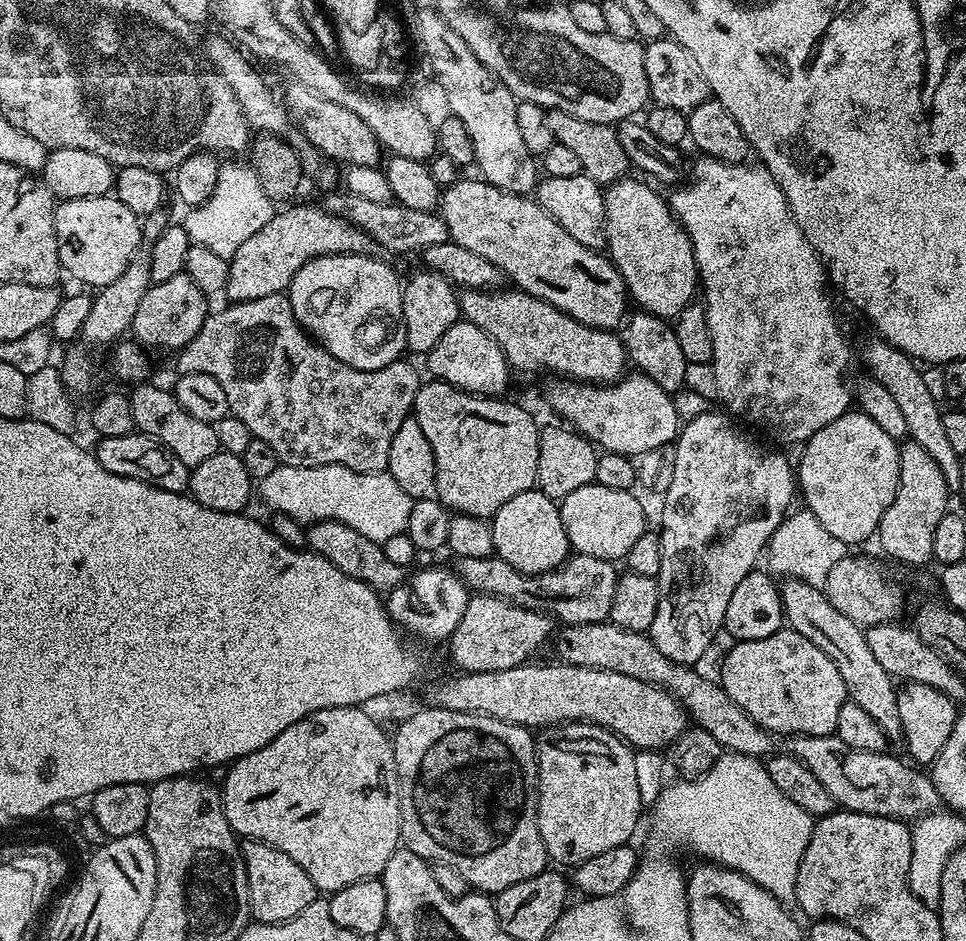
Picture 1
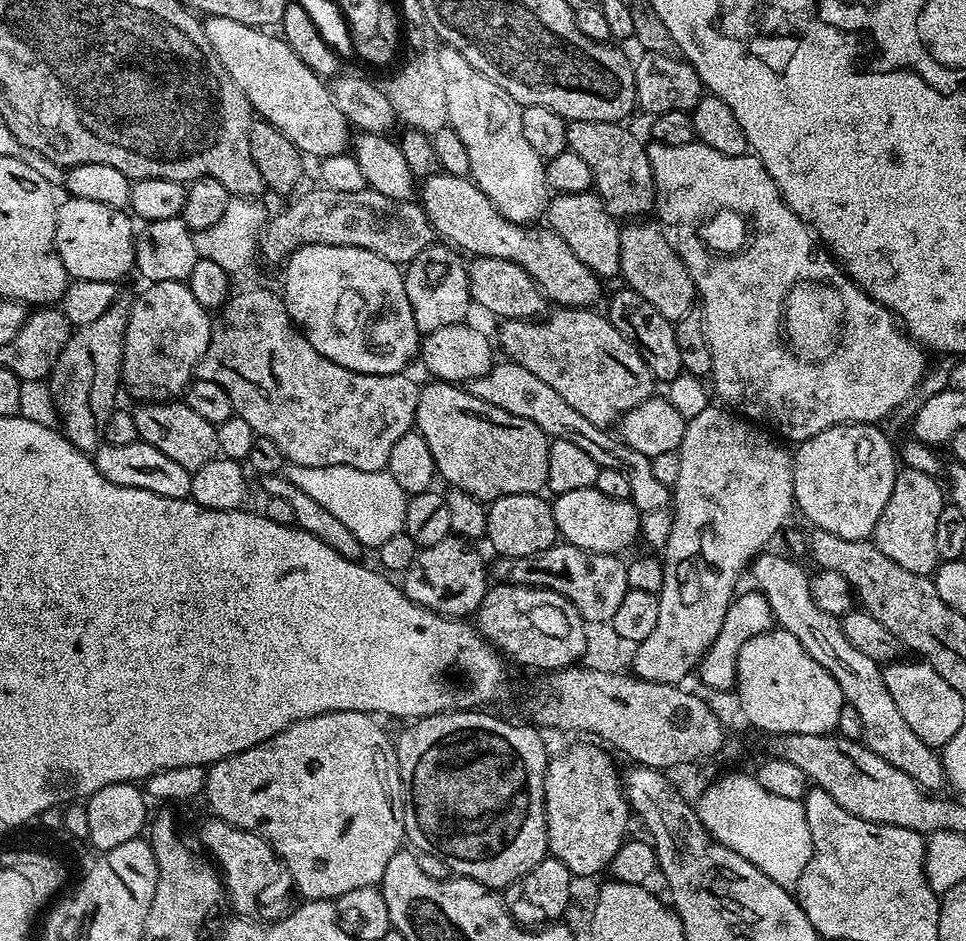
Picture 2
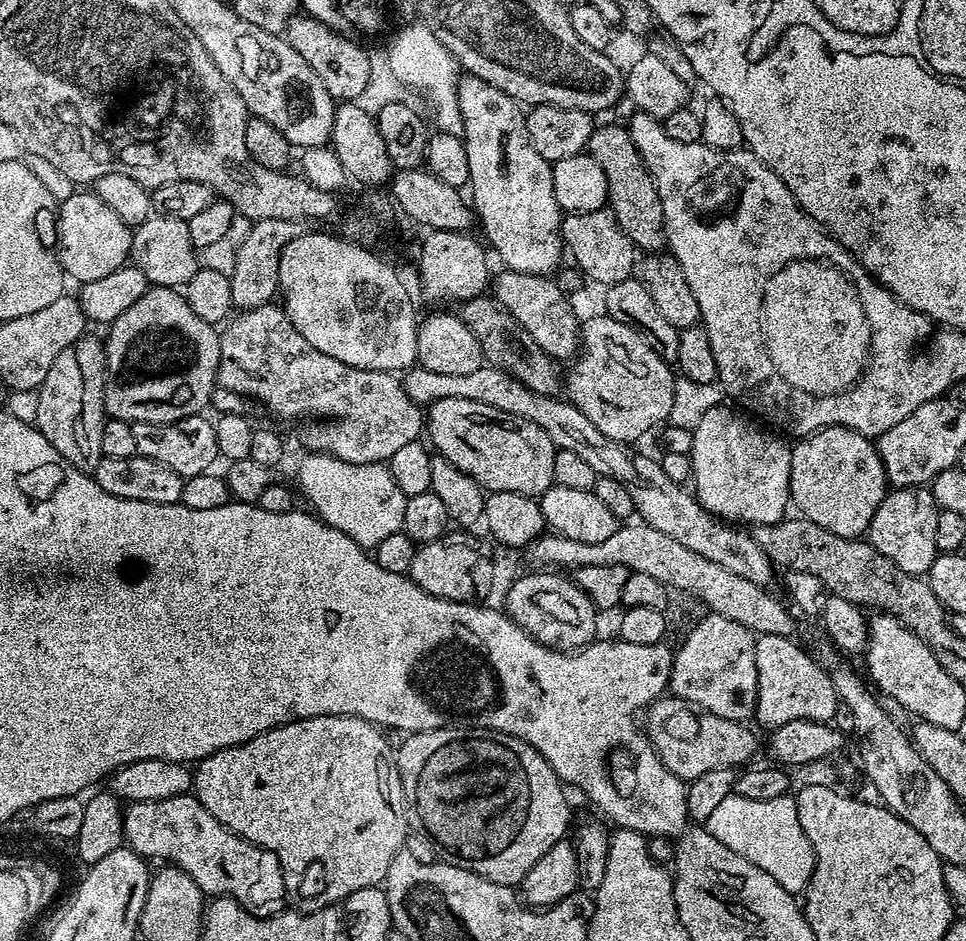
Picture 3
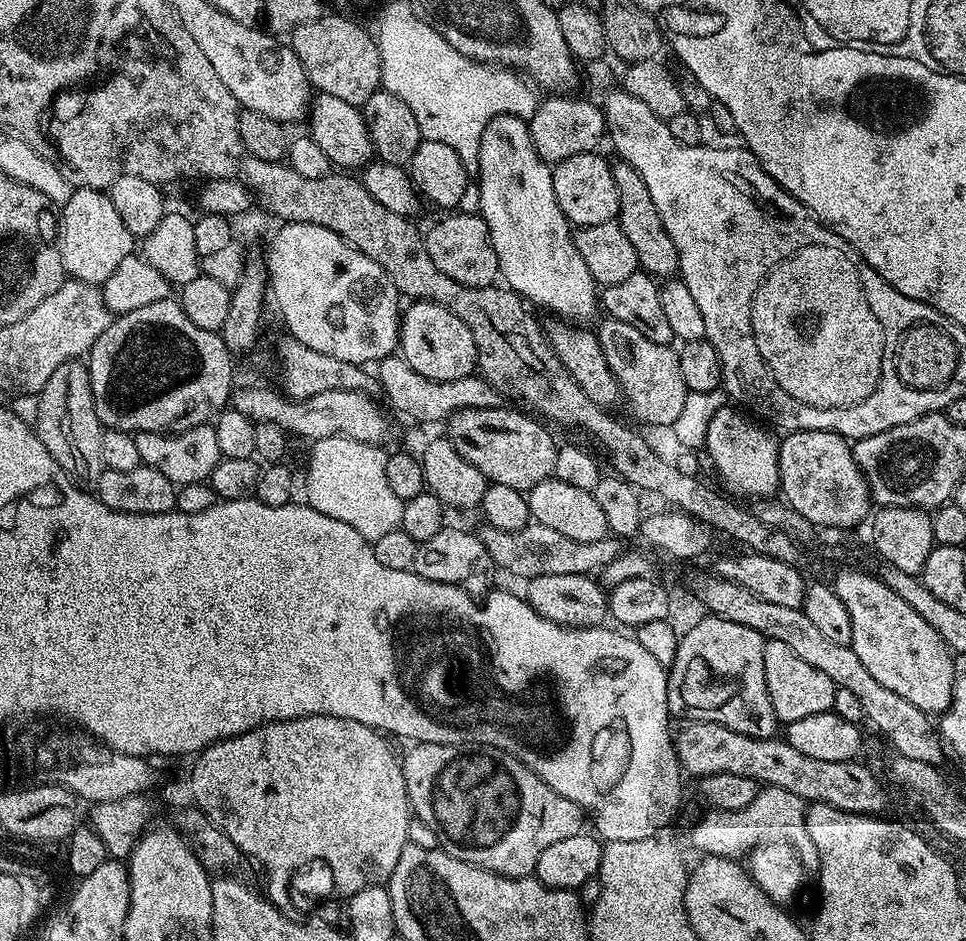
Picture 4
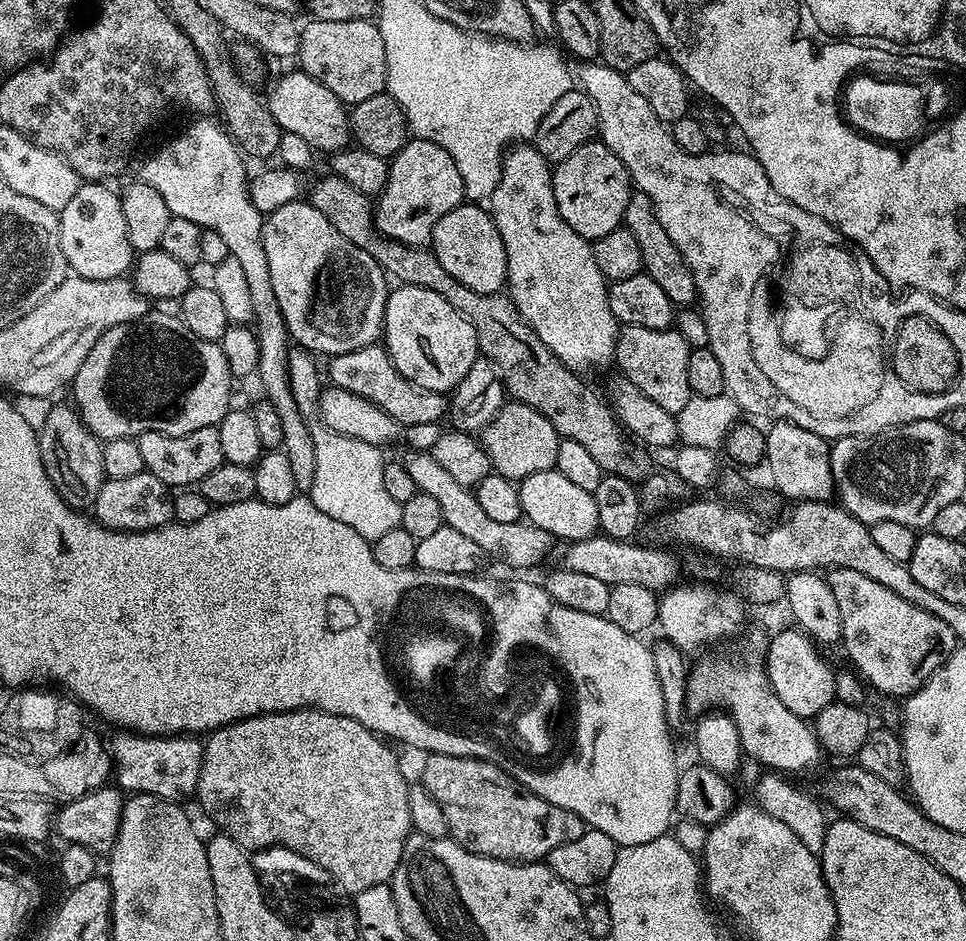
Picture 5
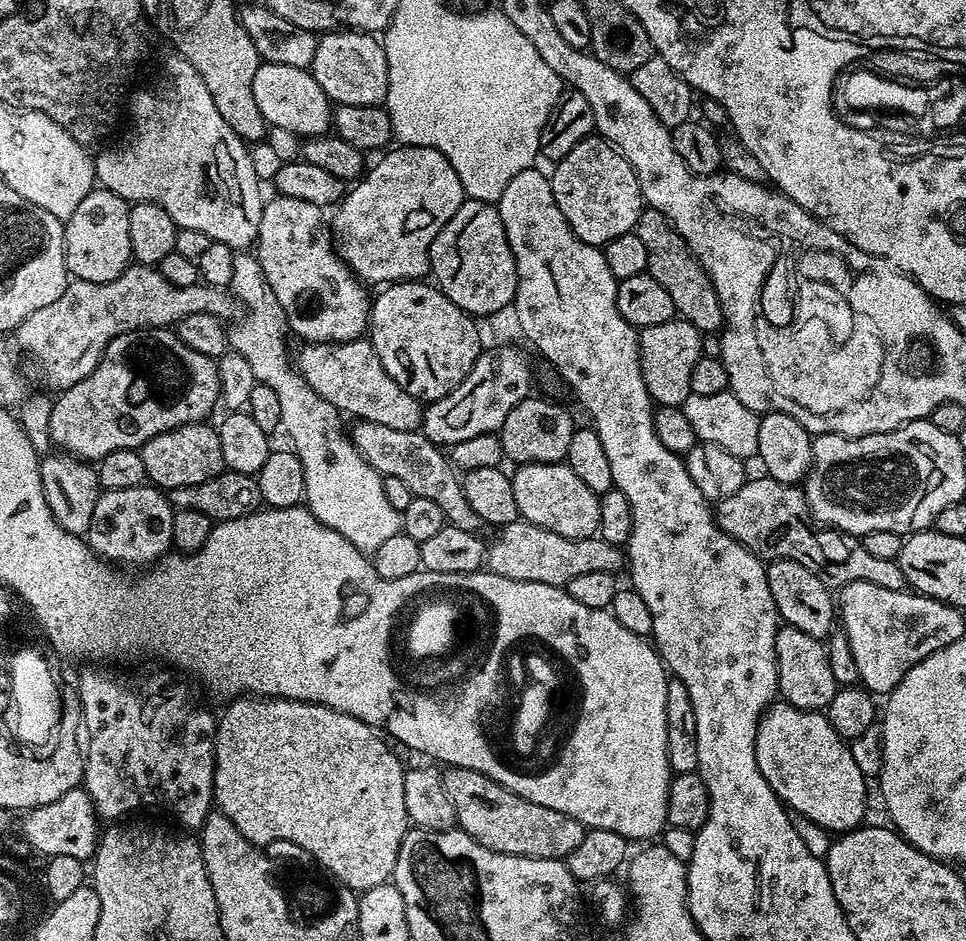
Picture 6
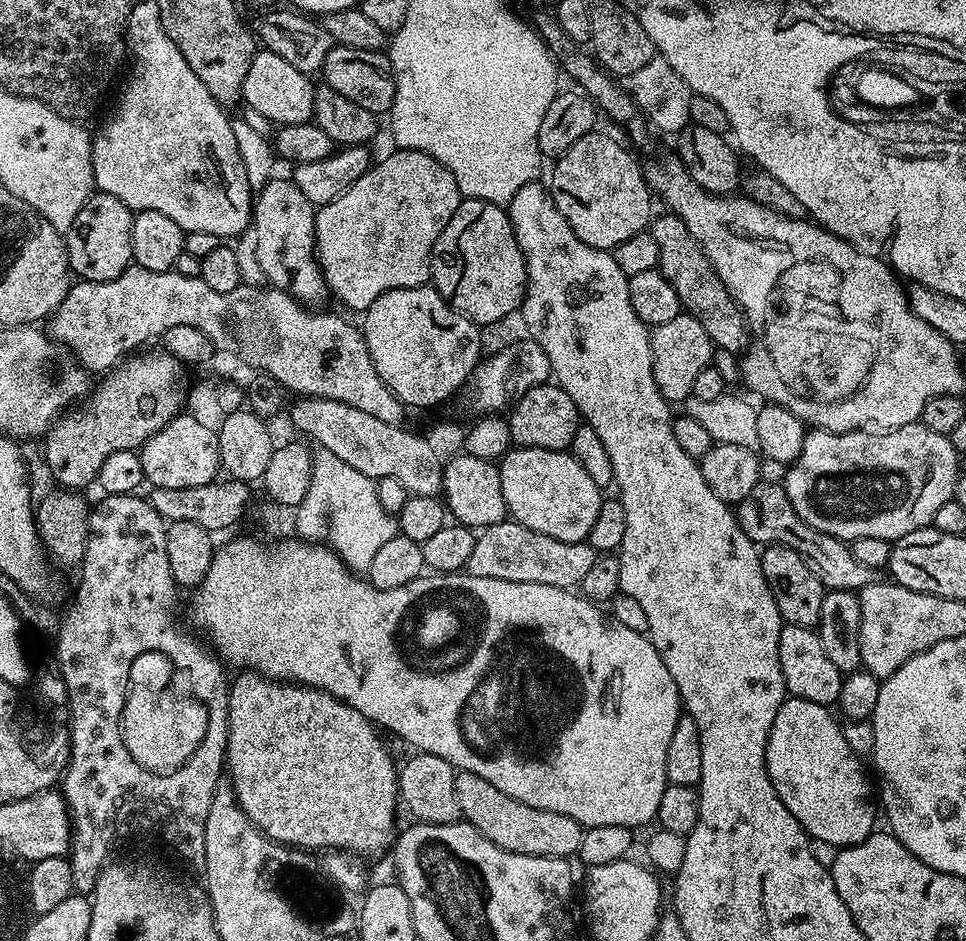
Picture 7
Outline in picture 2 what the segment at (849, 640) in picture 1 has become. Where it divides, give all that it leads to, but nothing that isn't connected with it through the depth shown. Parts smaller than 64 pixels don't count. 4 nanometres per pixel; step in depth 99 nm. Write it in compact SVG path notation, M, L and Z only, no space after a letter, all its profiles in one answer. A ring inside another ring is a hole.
M765 550L752 561L750 576L752 572L752 580L756 583L753 584L755 591L762 593L766 602L770 602L773 621L784 631L794 634L794 638L798 638L798 642L802 642L802 646L806 646L806 654L810 654L810 658L814 658L814 662L818 662L818 666L825 668L834 678L834 682L838 682L844 695L845 705L858 710L858 718L862 718L862 743L871 752L878 754L878 758L886 758L886 762L890 762L890 766L896 766L898 770L902 770L902 774L908 774L910 778L914 778L914 782L921 784L925 792L939 793L940 787L945 787L946 784L943 761L930 745L922 742L922 738L918 738L918 734L914 734L914 730L910 730L906 718L902 718L898 705L894 703L894 698L890 698L890 690L886 690L881 665L874 658L866 658L866 654L862 654L862 650L857 650L847 640L839 619L826 614L826 610L822 610L822 606L818 606L818 602L814 602L814 594L810 594L812 585L810 572L807 572L802 565L795 564L790 557L779 556L778 553L772 551Z

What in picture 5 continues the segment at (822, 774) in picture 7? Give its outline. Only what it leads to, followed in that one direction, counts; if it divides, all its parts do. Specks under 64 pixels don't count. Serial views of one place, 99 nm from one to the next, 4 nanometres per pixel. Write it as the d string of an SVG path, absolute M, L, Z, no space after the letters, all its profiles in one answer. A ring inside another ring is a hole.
M708 656L697 664L691 665L686 686L686 706L689 713L708 714L713 710L723 710L731 716L734 726L738 726L740 746L745 757L757 760L765 764L765 769L775 770L780 774L792 774L788 772L804 772L807 768L816 768L820 764L822 747L816 735L816 729L807 719L790 714L786 706L774 694L774 690L768 681L766 664L763 659L752 656L749 660L732 660L728 656Z

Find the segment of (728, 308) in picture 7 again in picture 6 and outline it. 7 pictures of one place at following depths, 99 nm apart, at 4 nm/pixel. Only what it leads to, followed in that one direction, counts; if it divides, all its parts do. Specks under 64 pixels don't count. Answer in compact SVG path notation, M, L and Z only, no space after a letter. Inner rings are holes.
M645 207L634 231L646 246L647 275L652 276L658 286L665 288L666 294L670 294L670 302L674 302L676 307L676 316L690 322L701 334L719 333L724 327L724 315L718 294L706 270L696 261L696 256L688 249L688 244L680 237L678 230L674 230L674 226L661 212Z

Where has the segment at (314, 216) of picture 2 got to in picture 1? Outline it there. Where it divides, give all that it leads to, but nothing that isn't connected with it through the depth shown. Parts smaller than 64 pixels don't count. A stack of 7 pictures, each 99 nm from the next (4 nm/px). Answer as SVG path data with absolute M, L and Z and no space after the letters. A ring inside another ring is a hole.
M339 191L328 194L333 194L333 196L322 200L322 207L330 214L342 216L349 224L358 226L366 234L370 234L370 238L374 238L374 242L378 242L385 253L416 252L418 254L430 246L438 246L449 240L446 222L440 216L439 211L410 210L410 206L402 206L395 202L386 204L370 202L366 198L350 196L347 191Z

